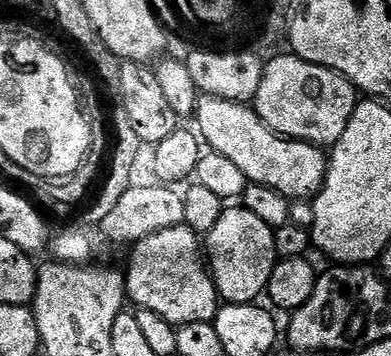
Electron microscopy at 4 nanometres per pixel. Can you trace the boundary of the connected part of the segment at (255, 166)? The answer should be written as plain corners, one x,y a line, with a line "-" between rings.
201,95
197,99
196,121
202,142
212,152
232,159
252,184
271,187
290,199
312,199
325,185
326,154
316,145
292,141
271,131
252,104

